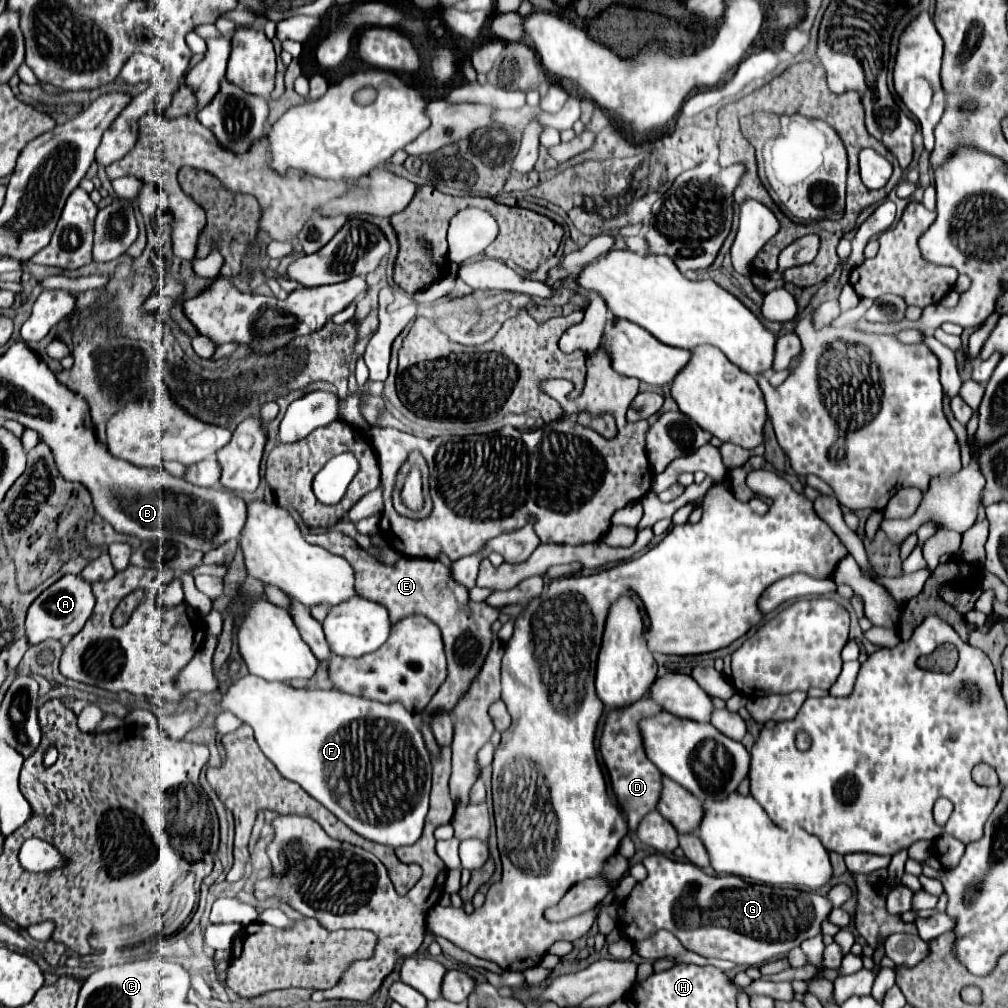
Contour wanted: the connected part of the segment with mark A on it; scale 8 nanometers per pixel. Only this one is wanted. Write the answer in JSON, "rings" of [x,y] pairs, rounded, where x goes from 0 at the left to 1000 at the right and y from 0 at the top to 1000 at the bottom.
{"rings":[[[61,572],[57,578],[53,578],[49,584],[45,584],[29,602],[27,608],[27,634],[31,640],[41,638],[45,634],[61,634],[64,630],[74,630],[84,620],[84,616],[90,612],[94,600],[94,592],[90,586],[90,580],[76,572]]]}

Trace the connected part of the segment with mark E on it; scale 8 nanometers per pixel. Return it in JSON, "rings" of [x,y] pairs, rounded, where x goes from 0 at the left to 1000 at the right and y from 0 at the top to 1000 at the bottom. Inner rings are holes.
{"rings":[[[324,527],[324,529],[307,529],[303,533],[307,539],[314,539],[322,543],[324,547],[342,553],[350,561],[352,576],[354,576],[354,588],[366,596],[372,596],[376,600],[382,600],[386,604],[386,614],[390,618],[398,616],[400,612],[408,608],[418,608],[426,612],[432,620],[436,620],[439,628],[439,638],[441,638],[441,648],[443,648],[443,660],[445,660],[445,670],[441,678],[436,682],[428,697],[424,699],[420,709],[430,709],[434,703],[443,703],[447,705],[453,697],[453,693],[461,688],[469,672],[473,670],[475,662],[479,660],[485,642],[487,642],[487,620],[495,610],[495,604],[479,598],[469,598],[465,594],[465,586],[459,580],[453,580],[447,574],[445,563],[441,563],[436,557],[422,557],[422,555],[412,555],[412,553],[398,553],[394,561],[378,561],[374,559],[364,547],[360,547],[352,535],[336,529],[336,527]]]}

